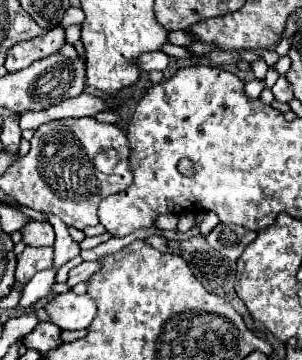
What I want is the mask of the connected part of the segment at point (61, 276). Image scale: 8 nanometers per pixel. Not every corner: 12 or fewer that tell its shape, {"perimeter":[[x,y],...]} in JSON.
{"perimeter":[[78,255],[56,272],[56,282],[65,283],[69,271],[82,262]]}

